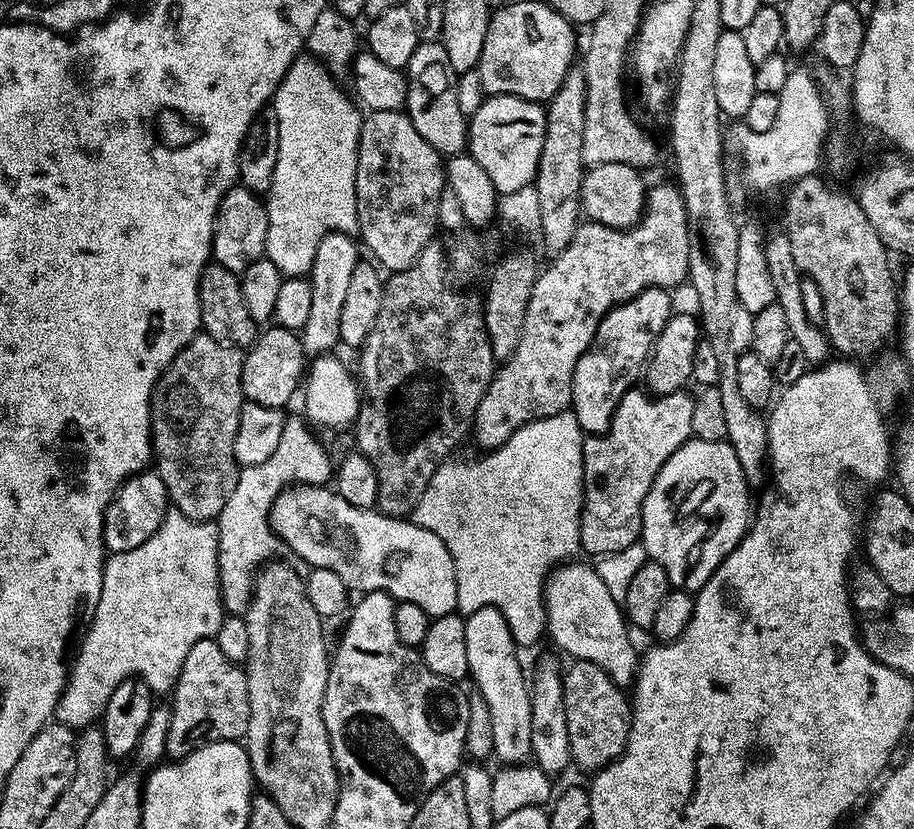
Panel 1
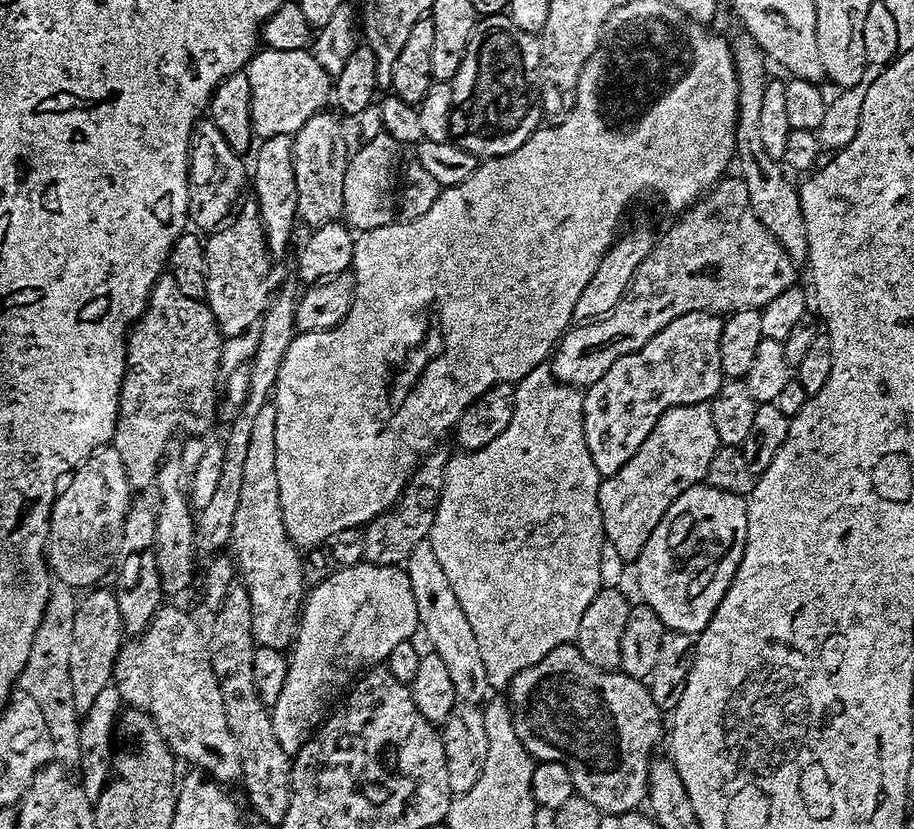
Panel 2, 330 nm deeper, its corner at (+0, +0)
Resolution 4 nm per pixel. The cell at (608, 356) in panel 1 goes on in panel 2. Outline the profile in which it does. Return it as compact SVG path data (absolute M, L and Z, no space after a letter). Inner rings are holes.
M711 312L682 314L674 318L670 326L658 330L658 334L654 334L654 338L646 342L646 346L618 358L618 362L614 362L614 366L610 366L610 370L606 370L606 374L598 378L598 382L594 382L586 389L584 392L586 446L601 477L618 474L618 470L633 458L642 442L646 442L646 438L654 430L664 412L683 404L702 404L711 401L712 396L718 392L726 379L720 357L723 325L724 320Z

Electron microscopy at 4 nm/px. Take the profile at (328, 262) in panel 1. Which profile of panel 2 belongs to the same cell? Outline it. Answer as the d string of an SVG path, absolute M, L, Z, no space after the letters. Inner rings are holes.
M331 111L316 112L294 133L293 168L297 180L297 217L308 223L309 229L321 224L335 224L343 217L342 186L350 155L348 140Z

